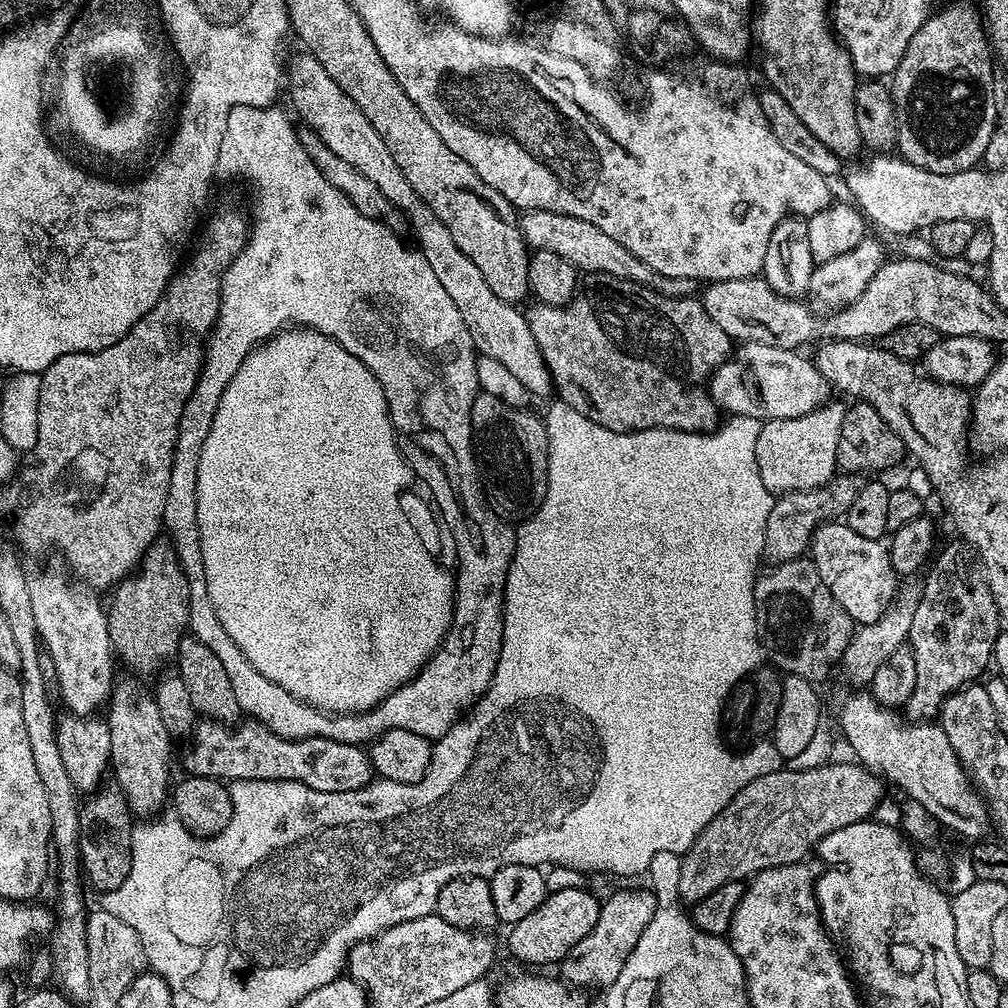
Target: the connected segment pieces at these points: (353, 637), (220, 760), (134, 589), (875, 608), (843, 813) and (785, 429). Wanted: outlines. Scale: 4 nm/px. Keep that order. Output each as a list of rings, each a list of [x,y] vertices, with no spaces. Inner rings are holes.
[[[288,326],[277,332],[269,340],[265,340],[263,344],[257,344],[248,353],[248,357],[242,364],[238,366],[238,372],[230,378],[230,382],[222,390],[222,398],[218,402],[214,422],[210,426],[210,434],[206,434],[206,442],[202,442],[202,454],[198,458],[198,482],[196,485],[198,486],[197,514],[198,526],[200,527],[200,549],[202,550],[202,562],[206,570],[206,590],[210,602],[218,614],[218,622],[222,622],[222,630],[226,630],[226,634],[230,634],[230,638],[234,638],[234,646],[238,646],[238,650],[242,650],[242,654],[248,659],[250,666],[254,666],[254,670],[258,670],[258,674],[270,678],[270,682],[282,686],[282,690],[294,694],[294,698],[298,698],[302,702],[320,709],[321,712],[329,714],[365,712],[374,706],[378,706],[389,694],[401,688],[406,681],[411,680],[420,671],[420,667],[436,653],[436,649],[440,647],[440,643],[443,642],[444,636],[448,632],[448,627],[452,625],[454,585],[448,581],[448,576],[444,576],[444,572],[440,572],[440,568],[436,568],[436,564],[432,564],[432,560],[428,560],[428,556],[424,556],[422,542],[419,541],[410,526],[410,522],[407,521],[402,510],[399,509],[399,498],[411,485],[408,483],[414,480],[414,473],[400,451],[396,433],[391,430],[386,431],[386,428],[386,433],[384,433],[383,426],[379,424],[379,420],[387,421],[388,419],[388,403],[384,397],[382,386],[378,382],[378,378],[374,378],[374,374],[360,359],[354,354],[350,354],[350,350],[346,350],[338,342],[334,342],[326,334],[322,334],[314,328]]]
[[[251,718],[237,723],[231,730],[219,720],[201,719],[192,730],[190,743],[188,757],[184,760],[187,771],[194,776],[211,776],[224,782],[296,780],[319,792],[353,792],[374,779],[372,759],[359,744],[334,742],[330,738],[287,740]]]
[[[157,538],[140,559],[136,571],[127,580],[121,580],[111,596],[112,605],[109,603],[106,611],[113,653],[119,659],[121,656],[128,667],[125,669],[133,673],[159,673],[159,668],[175,657],[182,638],[189,631],[190,590],[172,541]]]
[[[847,522],[820,525],[812,535],[810,559],[818,574],[822,574],[822,582],[826,582],[832,597],[857,625],[878,622],[885,609],[897,599],[898,573],[892,565],[891,551],[881,541],[854,534]]]
[[[829,762],[822,764],[814,769],[792,769],[789,766],[774,774],[766,774],[762,778],[758,778],[754,782],[750,782],[750,786],[746,786],[736,795],[729,804],[721,810],[714,818],[714,822],[710,822],[702,830],[702,834],[698,834],[698,838],[692,844],[689,852],[683,853],[682,856],[682,878],[678,881],[678,890],[680,891],[680,900],[686,902],[700,901],[708,894],[714,893],[720,886],[726,883],[734,883],[736,881],[747,881],[749,878],[761,872],[764,868],[777,868],[778,866],[786,866],[787,864],[799,864],[805,859],[804,856],[808,851],[815,849],[822,838],[826,838],[826,834],[834,834],[834,830],[842,830],[842,826],[850,826],[851,823],[857,823],[860,820],[867,820],[875,813],[880,805],[880,801],[885,799],[886,787],[885,781],[881,779],[877,773],[870,771],[859,762],[851,762],[852,764],[835,764]]]
[[[829,402],[798,418],[778,418],[761,423],[756,447],[762,486],[774,494],[805,492],[837,475],[838,434],[842,434],[845,405]]]

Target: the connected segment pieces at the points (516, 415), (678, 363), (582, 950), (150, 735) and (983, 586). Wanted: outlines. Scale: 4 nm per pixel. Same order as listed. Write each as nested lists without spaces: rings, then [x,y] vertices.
[[[481,391],[472,404],[474,459],[488,504],[502,519],[523,522],[546,498],[548,485],[548,429],[532,410],[515,408]]]
[[[591,273],[582,291],[566,304],[541,304],[527,309],[528,325],[538,350],[552,376],[555,395],[578,414],[615,432],[637,432],[643,428],[673,428],[683,432],[711,432],[717,427],[718,409],[704,387],[712,373],[728,361],[734,351],[732,337],[704,312],[696,298],[661,296],[643,284]]]
[[[651,887],[644,888],[620,888],[607,901],[606,899],[600,905],[598,922],[570,954],[560,961],[558,965],[559,975],[571,987],[577,990],[587,989],[587,984],[592,988],[601,988],[607,990],[612,987],[612,983],[622,974],[622,966],[626,958],[638,946],[638,938],[642,938],[642,930],[650,926],[650,918],[654,918],[658,901],[653,894]]]
[[[132,674],[115,681],[110,705],[106,710],[110,730],[110,772],[114,784],[120,788],[126,802],[137,817],[152,818],[161,811],[163,804],[170,800],[168,767],[172,764],[173,737],[168,735],[158,714],[155,695],[143,684],[143,679]]]
[[[956,538],[953,544],[943,548],[944,545],[927,569],[928,581],[924,584],[924,593],[919,594],[916,601],[913,625],[907,639],[907,643],[912,645],[914,667],[918,674],[914,682],[914,694],[910,694],[906,705],[907,719],[912,722],[935,721],[939,717],[940,708],[955,692],[977,683],[989,671],[988,663],[993,663],[996,639],[1002,631],[1000,611],[994,602],[994,594],[990,594],[990,582],[975,546],[963,538]]]

